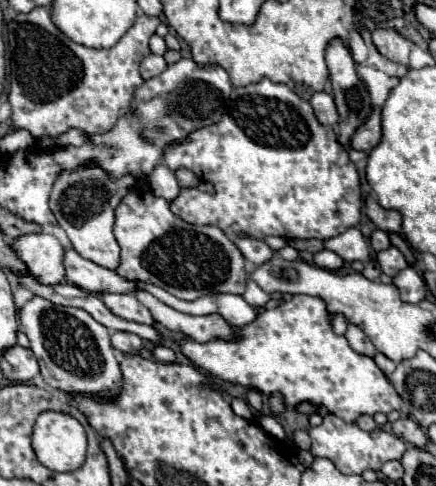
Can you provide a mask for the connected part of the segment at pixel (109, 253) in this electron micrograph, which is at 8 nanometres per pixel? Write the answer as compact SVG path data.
M74 170L74 174L60 174L54 190L50 194L50 210L54 212L58 224L66 230L72 248L86 260L116 270L120 264L120 246L112 234L114 210L118 202L134 188L134 178L106 178L102 170Z

